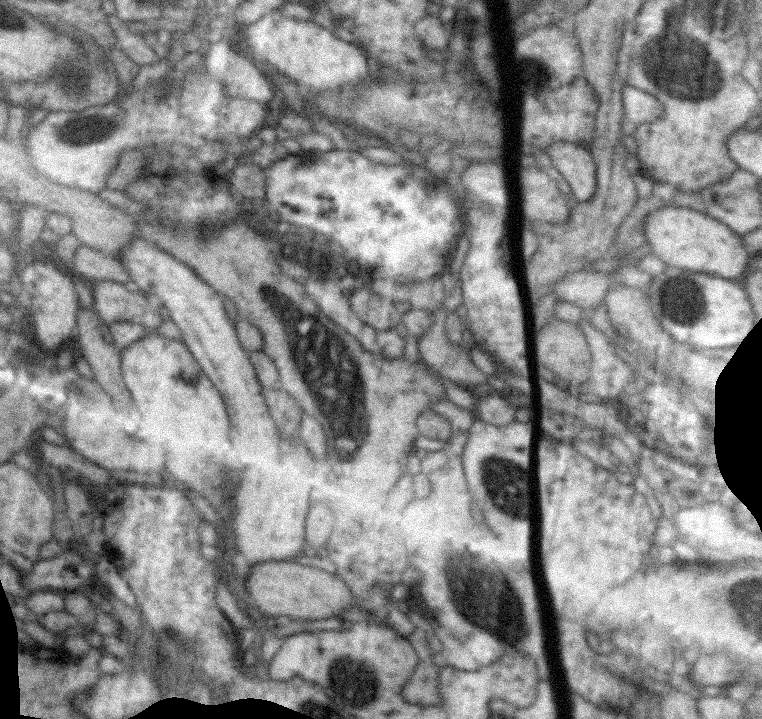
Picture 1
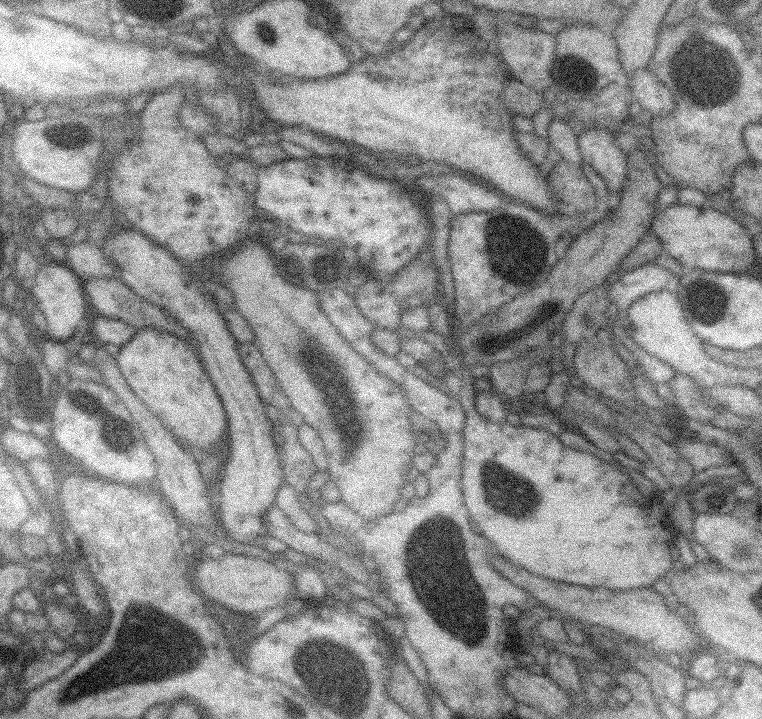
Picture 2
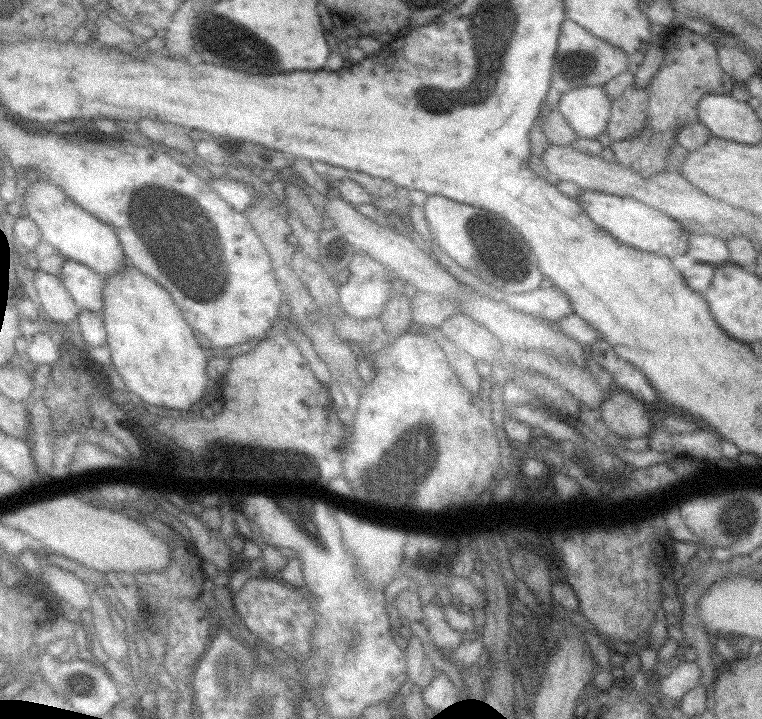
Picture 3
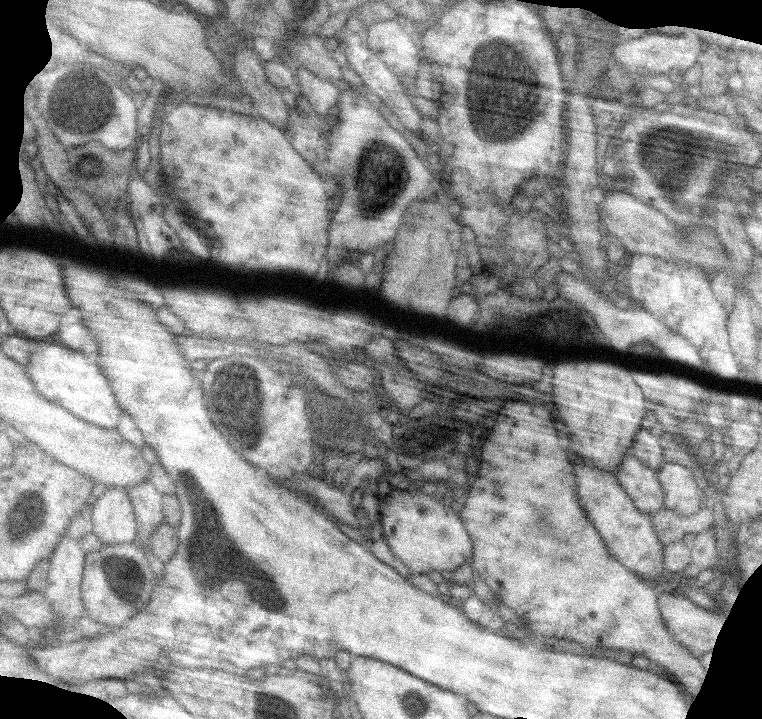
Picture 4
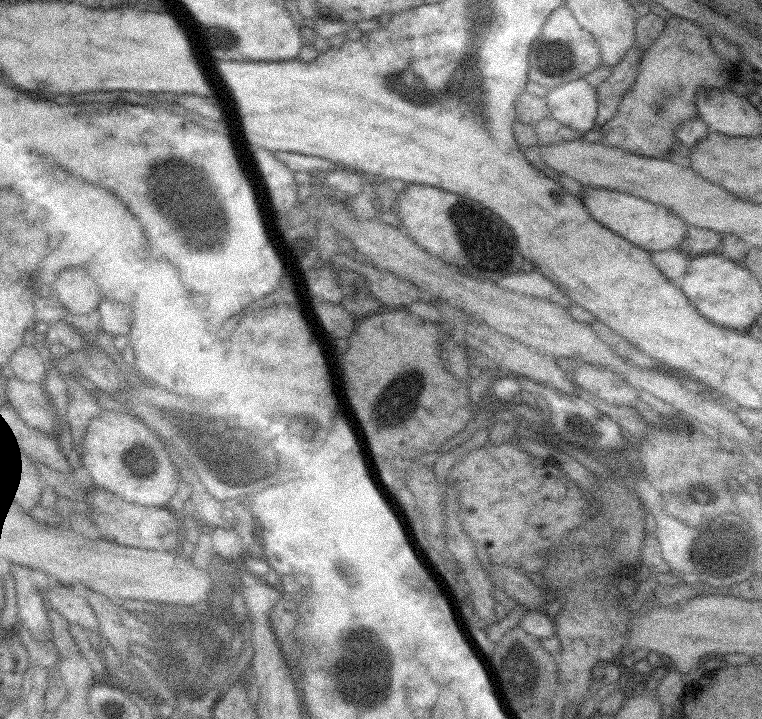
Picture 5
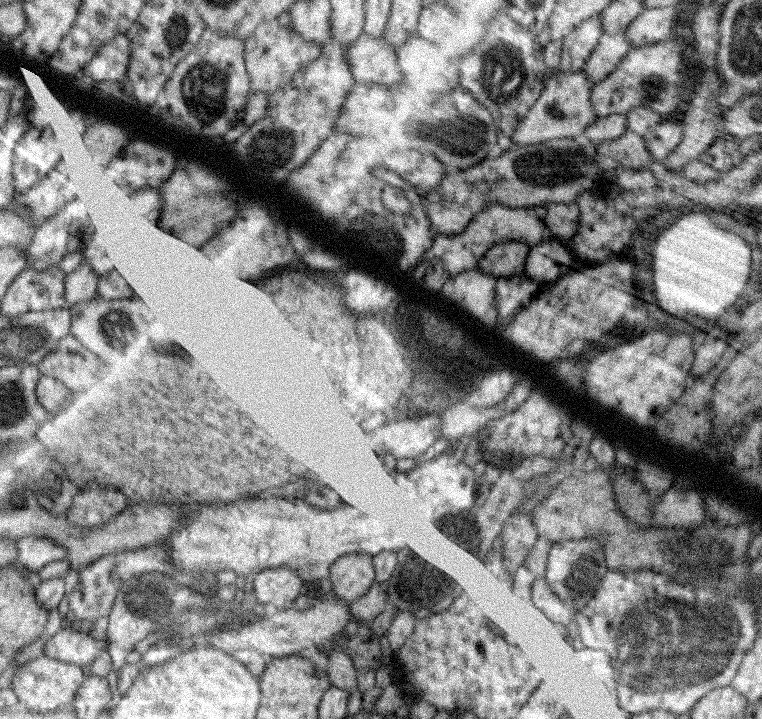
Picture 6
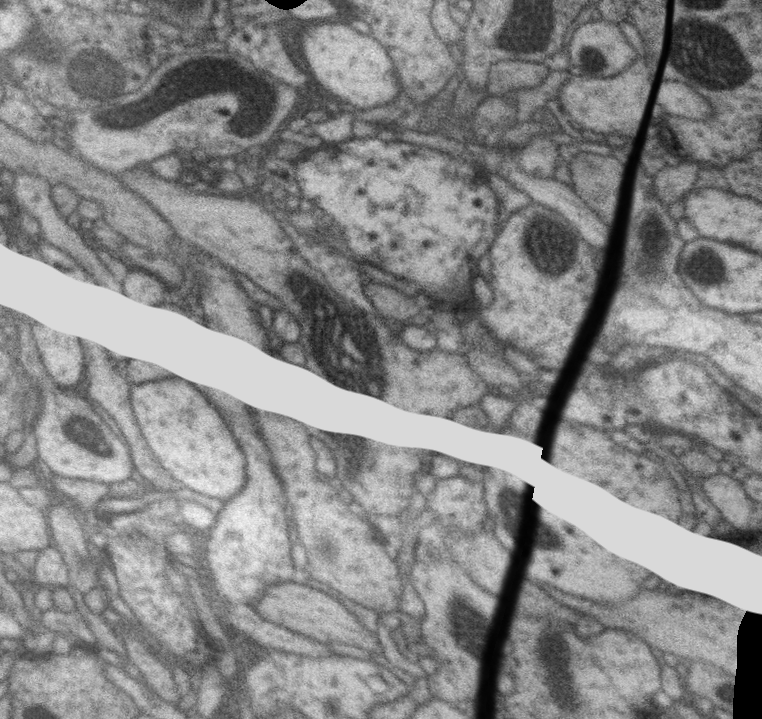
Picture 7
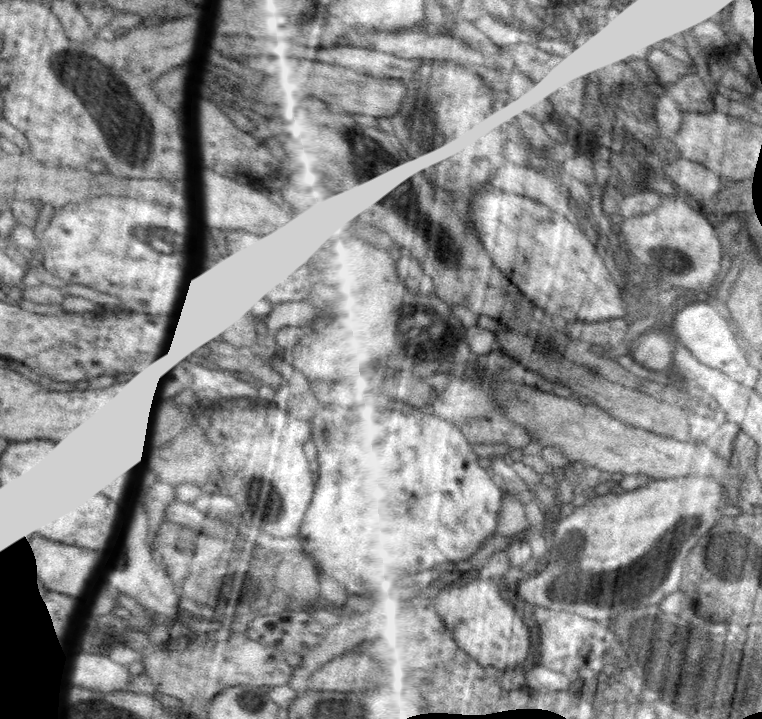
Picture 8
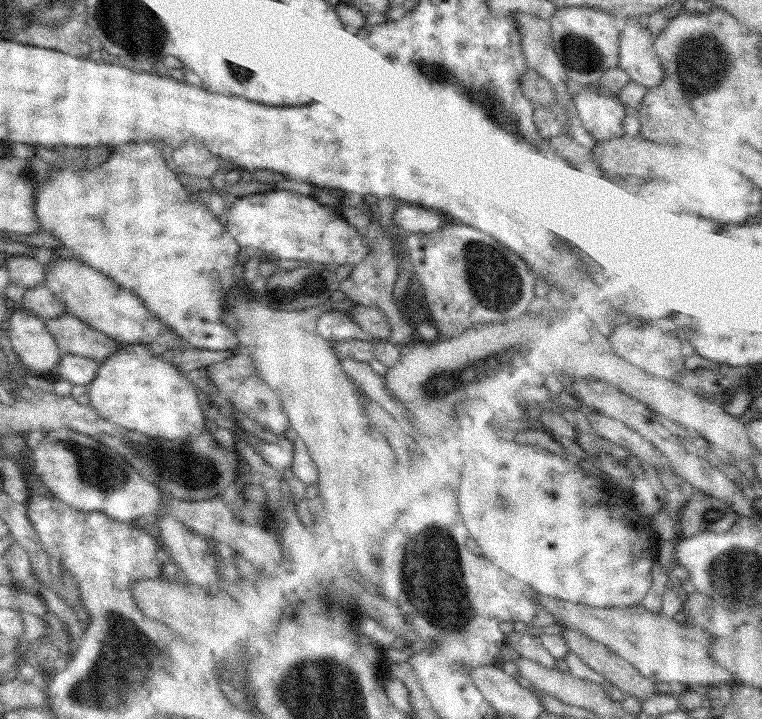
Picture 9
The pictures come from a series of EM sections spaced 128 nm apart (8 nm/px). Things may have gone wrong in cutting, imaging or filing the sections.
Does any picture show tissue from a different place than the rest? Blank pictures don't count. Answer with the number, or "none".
6

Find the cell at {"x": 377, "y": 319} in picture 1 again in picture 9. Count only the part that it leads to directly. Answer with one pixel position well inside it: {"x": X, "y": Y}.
{"x": 373, "y": 321}

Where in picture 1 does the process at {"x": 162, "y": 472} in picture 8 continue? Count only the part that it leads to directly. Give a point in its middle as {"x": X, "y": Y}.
{"x": 560, "y": 346}

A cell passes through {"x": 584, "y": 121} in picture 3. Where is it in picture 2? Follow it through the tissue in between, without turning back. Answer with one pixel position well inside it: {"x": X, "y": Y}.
{"x": 598, "y": 148}

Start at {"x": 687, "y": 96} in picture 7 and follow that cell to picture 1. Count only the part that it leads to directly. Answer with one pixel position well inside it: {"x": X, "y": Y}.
{"x": 642, "y": 109}

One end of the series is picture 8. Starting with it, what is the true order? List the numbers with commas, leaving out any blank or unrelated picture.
8, 7, 1, 2, 9, 4, 5, 3

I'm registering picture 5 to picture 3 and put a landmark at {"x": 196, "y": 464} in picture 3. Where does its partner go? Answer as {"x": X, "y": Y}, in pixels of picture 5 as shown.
{"x": 216, "y": 443}

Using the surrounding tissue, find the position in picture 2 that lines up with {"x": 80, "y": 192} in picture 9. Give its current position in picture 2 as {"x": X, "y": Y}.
{"x": 105, "y": 151}

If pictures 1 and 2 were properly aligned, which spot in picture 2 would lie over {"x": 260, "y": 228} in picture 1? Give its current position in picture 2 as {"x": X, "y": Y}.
{"x": 263, "y": 233}

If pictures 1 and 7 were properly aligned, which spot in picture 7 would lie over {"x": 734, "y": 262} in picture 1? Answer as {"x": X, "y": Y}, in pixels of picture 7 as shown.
{"x": 756, "y": 231}

